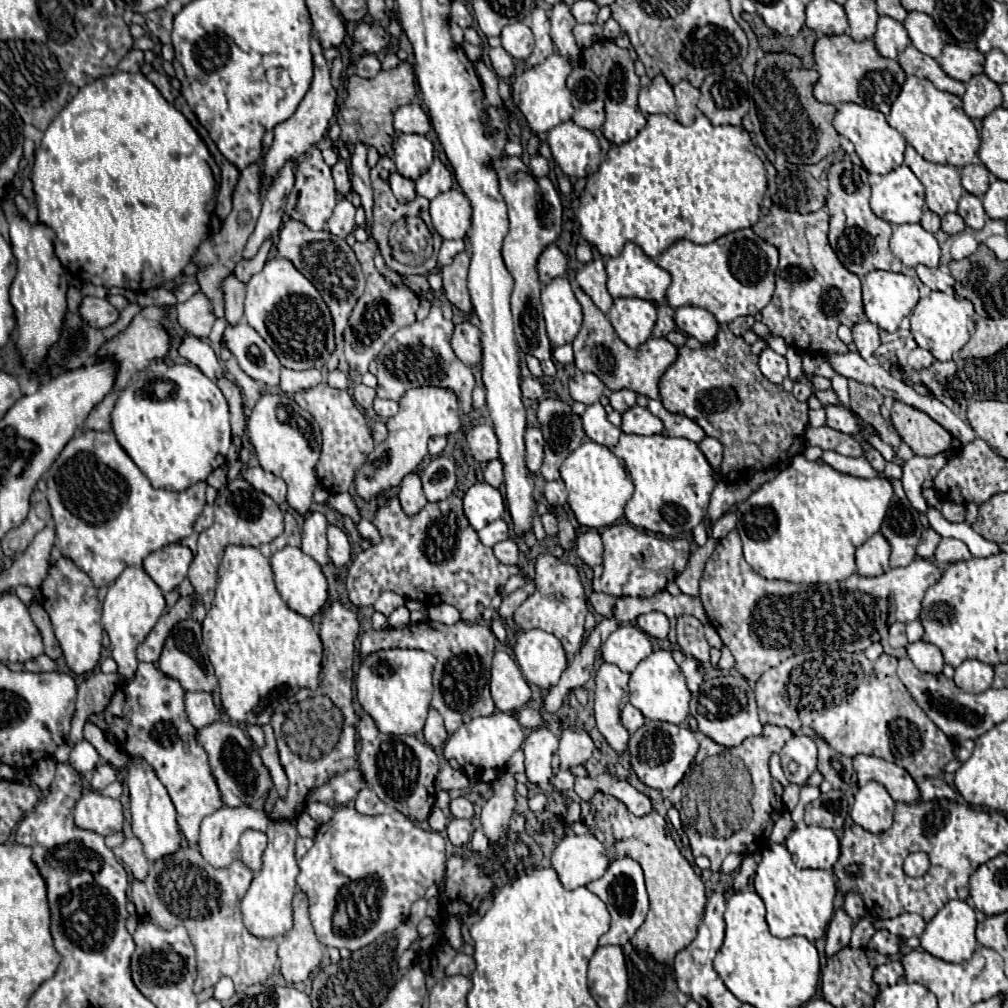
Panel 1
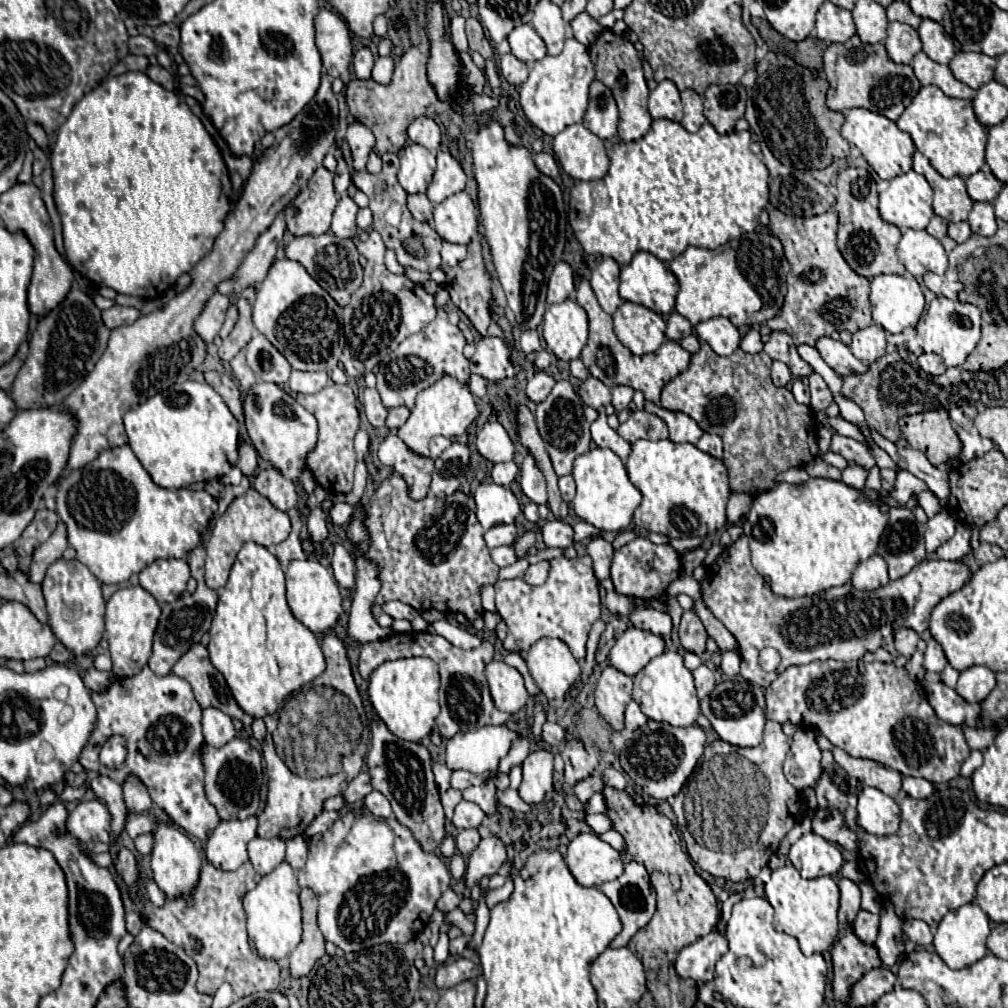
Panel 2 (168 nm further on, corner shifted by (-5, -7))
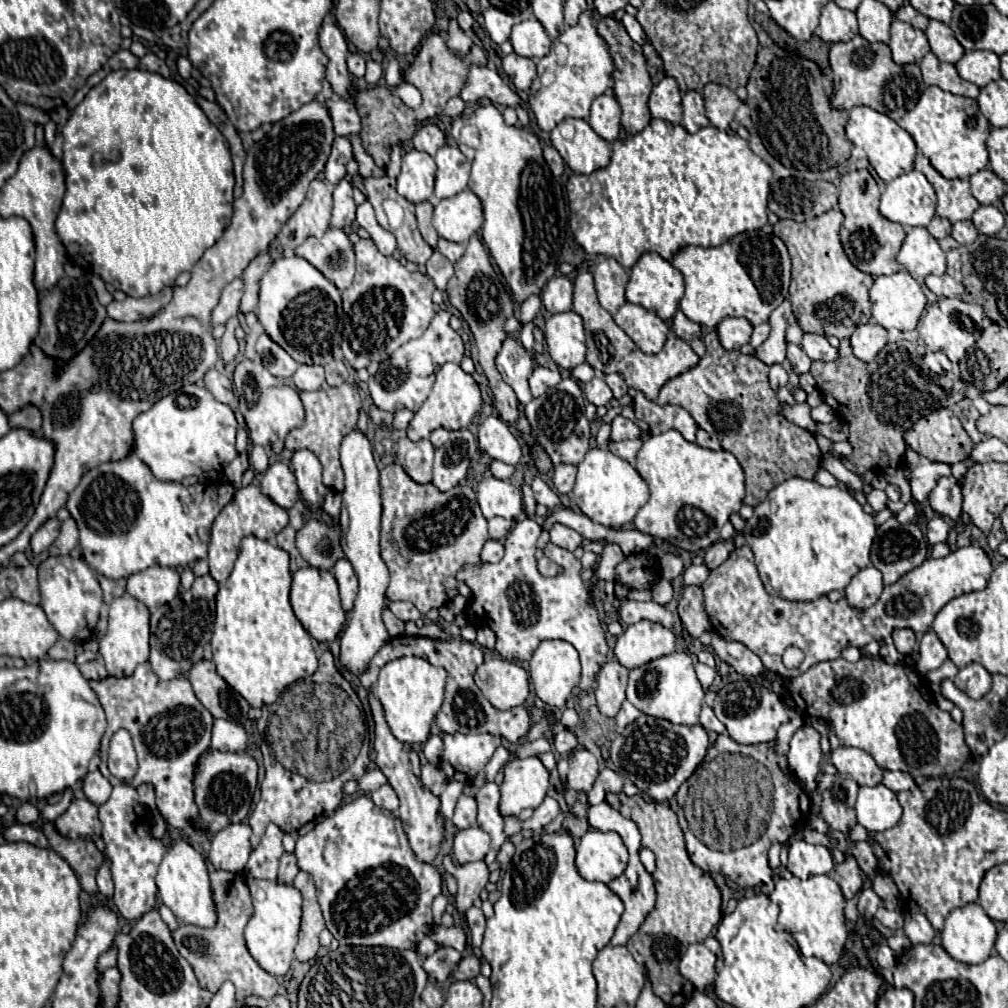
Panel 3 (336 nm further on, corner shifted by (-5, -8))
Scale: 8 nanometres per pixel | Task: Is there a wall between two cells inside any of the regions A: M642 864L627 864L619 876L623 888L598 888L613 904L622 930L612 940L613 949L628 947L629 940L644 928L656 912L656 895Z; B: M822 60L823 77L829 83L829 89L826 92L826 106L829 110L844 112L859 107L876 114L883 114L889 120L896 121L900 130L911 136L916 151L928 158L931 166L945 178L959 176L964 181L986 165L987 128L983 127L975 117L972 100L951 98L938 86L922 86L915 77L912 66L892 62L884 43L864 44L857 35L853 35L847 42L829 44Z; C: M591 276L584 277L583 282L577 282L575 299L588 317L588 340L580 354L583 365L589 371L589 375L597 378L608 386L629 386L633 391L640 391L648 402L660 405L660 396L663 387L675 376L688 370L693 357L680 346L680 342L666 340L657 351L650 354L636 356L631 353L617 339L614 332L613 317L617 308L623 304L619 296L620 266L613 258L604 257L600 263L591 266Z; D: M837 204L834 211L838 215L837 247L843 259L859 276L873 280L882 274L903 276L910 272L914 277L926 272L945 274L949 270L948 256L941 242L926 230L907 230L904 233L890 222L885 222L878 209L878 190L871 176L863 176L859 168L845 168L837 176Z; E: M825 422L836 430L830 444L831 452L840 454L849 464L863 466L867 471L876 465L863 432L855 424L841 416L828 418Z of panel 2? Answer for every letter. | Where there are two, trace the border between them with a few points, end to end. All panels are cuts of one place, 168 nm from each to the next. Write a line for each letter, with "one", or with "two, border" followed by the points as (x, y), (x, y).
A: one
B: two, border (922, 86), (909, 103), (896, 120)
C: two, border (588, 278), (587, 280), (596, 300), (611, 315)
D: two, border (901, 232), (896, 246), (896, 254), (905, 269)
E: two, border (836, 433), (852, 437), (867, 446)

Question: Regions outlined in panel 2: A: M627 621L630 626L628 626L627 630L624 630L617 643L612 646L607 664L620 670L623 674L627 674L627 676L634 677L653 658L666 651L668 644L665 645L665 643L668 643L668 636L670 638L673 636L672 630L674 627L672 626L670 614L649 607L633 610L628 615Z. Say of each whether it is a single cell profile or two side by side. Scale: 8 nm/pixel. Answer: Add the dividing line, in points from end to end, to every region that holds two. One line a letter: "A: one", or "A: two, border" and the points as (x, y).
A: two, border (630, 625), (660, 635), (666, 640)

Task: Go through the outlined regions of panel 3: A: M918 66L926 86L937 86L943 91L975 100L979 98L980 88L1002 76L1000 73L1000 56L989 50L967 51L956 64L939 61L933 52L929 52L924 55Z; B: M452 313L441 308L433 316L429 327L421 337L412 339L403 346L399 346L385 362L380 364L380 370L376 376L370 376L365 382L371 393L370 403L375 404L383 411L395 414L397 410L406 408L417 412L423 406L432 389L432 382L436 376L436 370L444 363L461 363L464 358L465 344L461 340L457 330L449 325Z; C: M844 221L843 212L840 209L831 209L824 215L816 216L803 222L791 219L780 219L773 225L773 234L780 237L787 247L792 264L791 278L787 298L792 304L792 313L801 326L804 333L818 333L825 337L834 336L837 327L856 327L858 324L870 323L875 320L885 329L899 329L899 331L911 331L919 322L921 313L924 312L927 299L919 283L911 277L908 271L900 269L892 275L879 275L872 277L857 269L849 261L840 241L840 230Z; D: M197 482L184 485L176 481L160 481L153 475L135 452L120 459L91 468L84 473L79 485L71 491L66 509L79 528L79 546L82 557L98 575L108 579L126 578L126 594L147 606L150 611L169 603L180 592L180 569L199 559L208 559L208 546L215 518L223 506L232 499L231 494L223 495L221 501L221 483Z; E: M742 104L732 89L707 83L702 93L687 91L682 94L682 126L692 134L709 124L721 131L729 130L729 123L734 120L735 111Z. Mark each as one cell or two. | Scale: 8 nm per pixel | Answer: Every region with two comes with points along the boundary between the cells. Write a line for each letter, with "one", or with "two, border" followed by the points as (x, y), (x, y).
A: two, border (955, 64), (954, 66), (962, 78), (980, 87)
B: one
C: two, border (874, 278), (868, 291), (872, 319)
D: two, border (179, 569), (155, 564), (134, 572), (126, 578)
E: two, border (702, 93), (706, 118), (710, 123)

